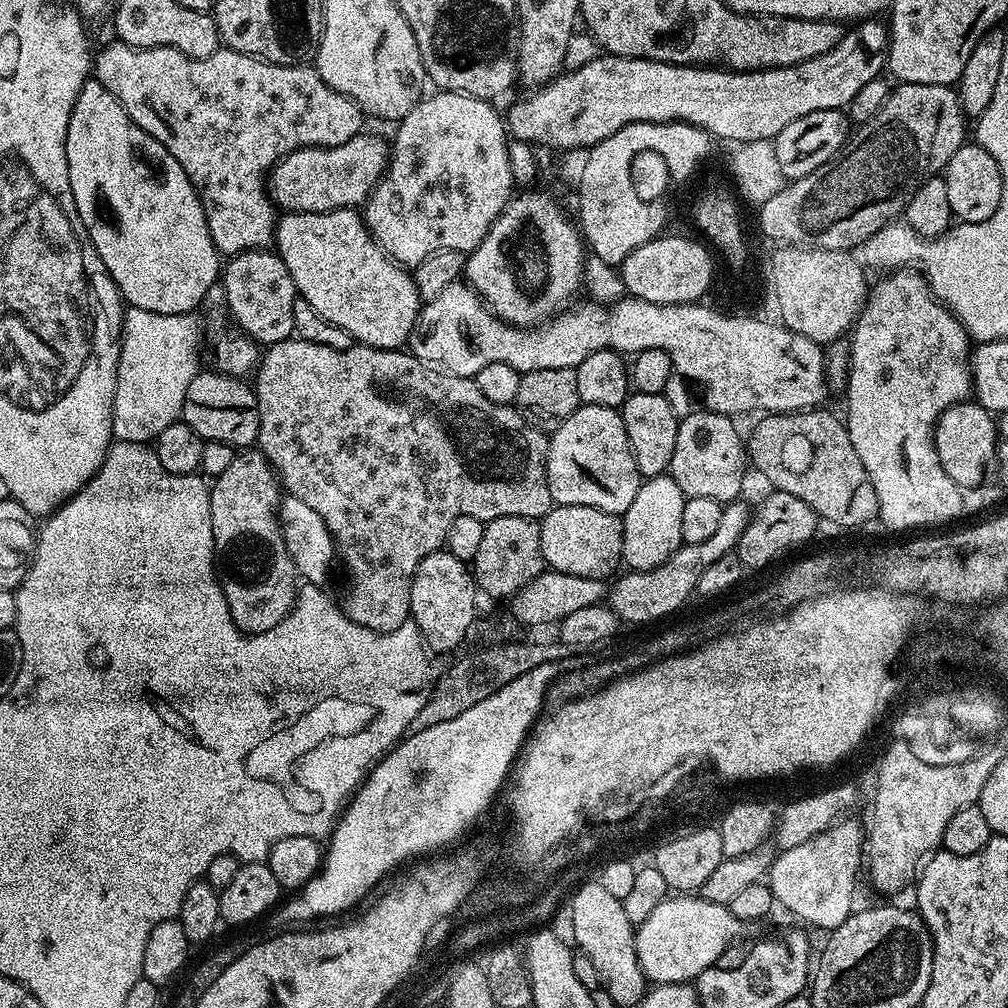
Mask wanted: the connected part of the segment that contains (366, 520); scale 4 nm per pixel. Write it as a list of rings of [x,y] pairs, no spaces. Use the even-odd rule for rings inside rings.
[[[289,338],[267,345],[263,352],[264,357],[260,360],[254,383],[260,419],[256,444],[279,476],[283,491],[294,498],[302,498],[302,502],[311,506],[322,522],[326,522],[336,544],[339,563],[344,563],[348,571],[348,597],[342,600],[342,607],[349,618],[358,622],[358,626],[366,626],[375,632],[389,632],[409,623],[410,590],[414,574],[422,558],[445,547],[450,526],[454,526],[454,518],[469,516],[487,522],[503,516],[521,516],[539,521],[553,508],[554,501],[546,474],[549,437],[540,429],[529,426],[513,405],[490,402],[490,398],[478,390],[475,379],[451,376],[449,372],[424,363],[407,351],[390,348],[331,348],[309,340]]]

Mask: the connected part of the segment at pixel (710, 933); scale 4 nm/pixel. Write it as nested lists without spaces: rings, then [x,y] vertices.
[[[672,894],[654,909],[654,914],[646,918],[636,928],[636,953],[644,971],[645,981],[658,984],[686,984],[695,981],[702,970],[713,967],[722,950],[741,939],[746,928],[745,921],[733,914],[731,907],[718,902],[710,902],[699,894]]]

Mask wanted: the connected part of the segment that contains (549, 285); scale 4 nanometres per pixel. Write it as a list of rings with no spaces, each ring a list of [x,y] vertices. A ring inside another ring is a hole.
[[[524,190],[521,194],[513,195],[508,201],[508,205],[502,210],[502,214],[490,226],[490,230],[486,234],[486,238],[482,238],[482,242],[475,250],[467,253],[466,263],[464,265],[464,276],[467,283],[472,285],[472,289],[484,300],[484,303],[492,309],[495,316],[500,317],[507,324],[516,324],[519,328],[535,328],[537,324],[543,324],[544,321],[552,319],[565,306],[571,305],[577,299],[576,291],[581,291],[582,281],[585,274],[586,245],[582,239],[582,233],[575,223],[568,221],[566,213],[560,209],[560,204],[548,192],[532,192],[536,190]]]

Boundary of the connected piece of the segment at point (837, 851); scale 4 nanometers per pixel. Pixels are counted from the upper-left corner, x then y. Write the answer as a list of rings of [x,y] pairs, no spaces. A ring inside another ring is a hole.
[[[841,818],[836,821],[836,823],[831,824],[831,826],[824,832],[820,832],[814,838],[810,838],[810,842],[802,842],[802,846],[794,846],[794,850],[786,850],[785,852],[780,852],[779,855],[773,859],[772,867],[766,877],[766,883],[769,888],[772,889],[772,898],[777,905],[780,904],[788,912],[793,912],[800,920],[805,920],[808,924],[813,924],[816,928],[825,928],[825,930],[831,930],[842,926],[842,922],[846,922],[846,918],[852,915],[854,911],[854,905],[852,905],[852,899],[856,896],[856,875],[862,872],[862,857],[866,852],[866,832],[856,820],[848,820],[852,818]]]

